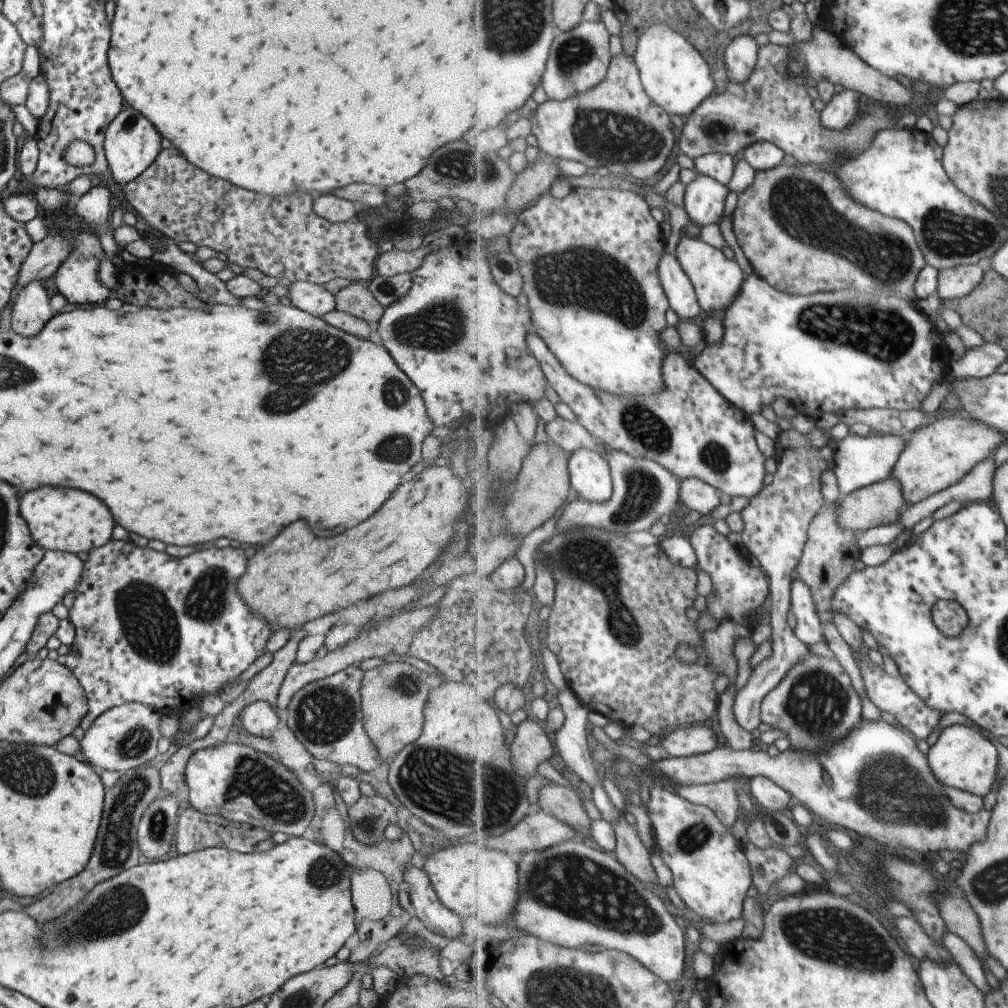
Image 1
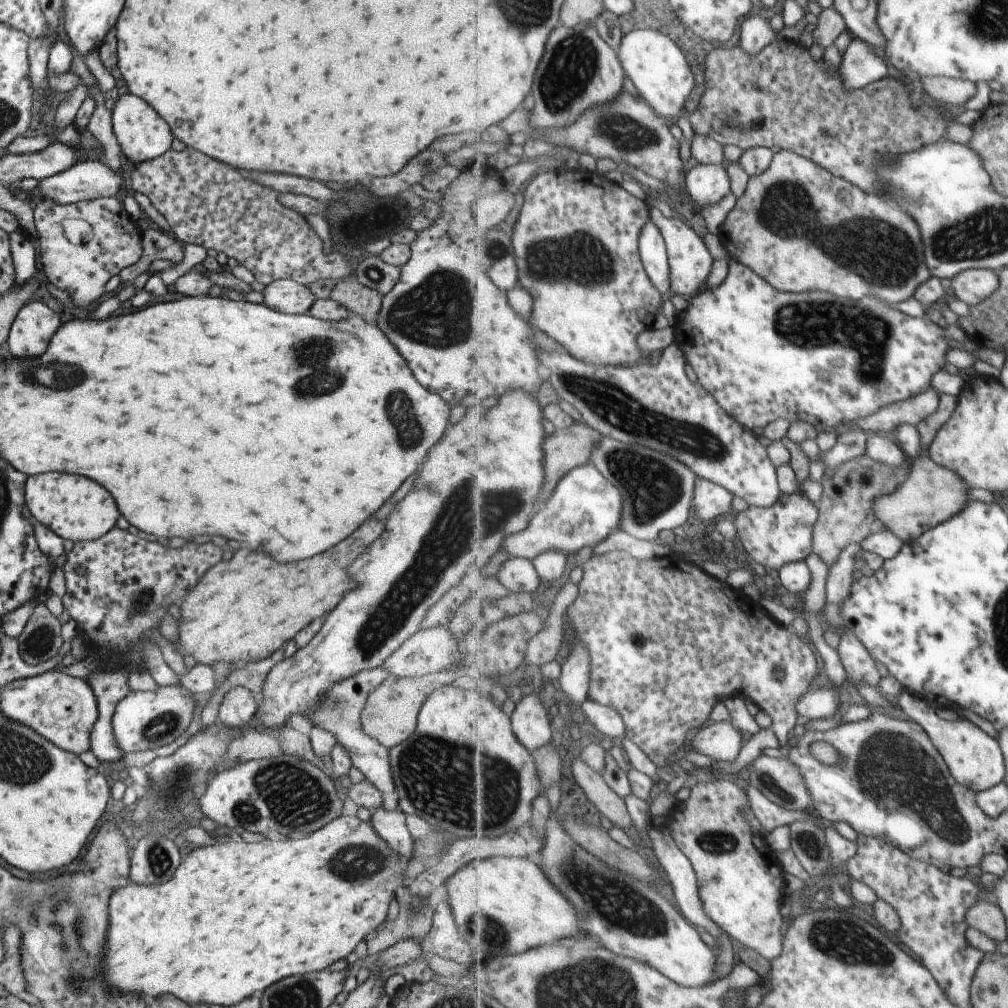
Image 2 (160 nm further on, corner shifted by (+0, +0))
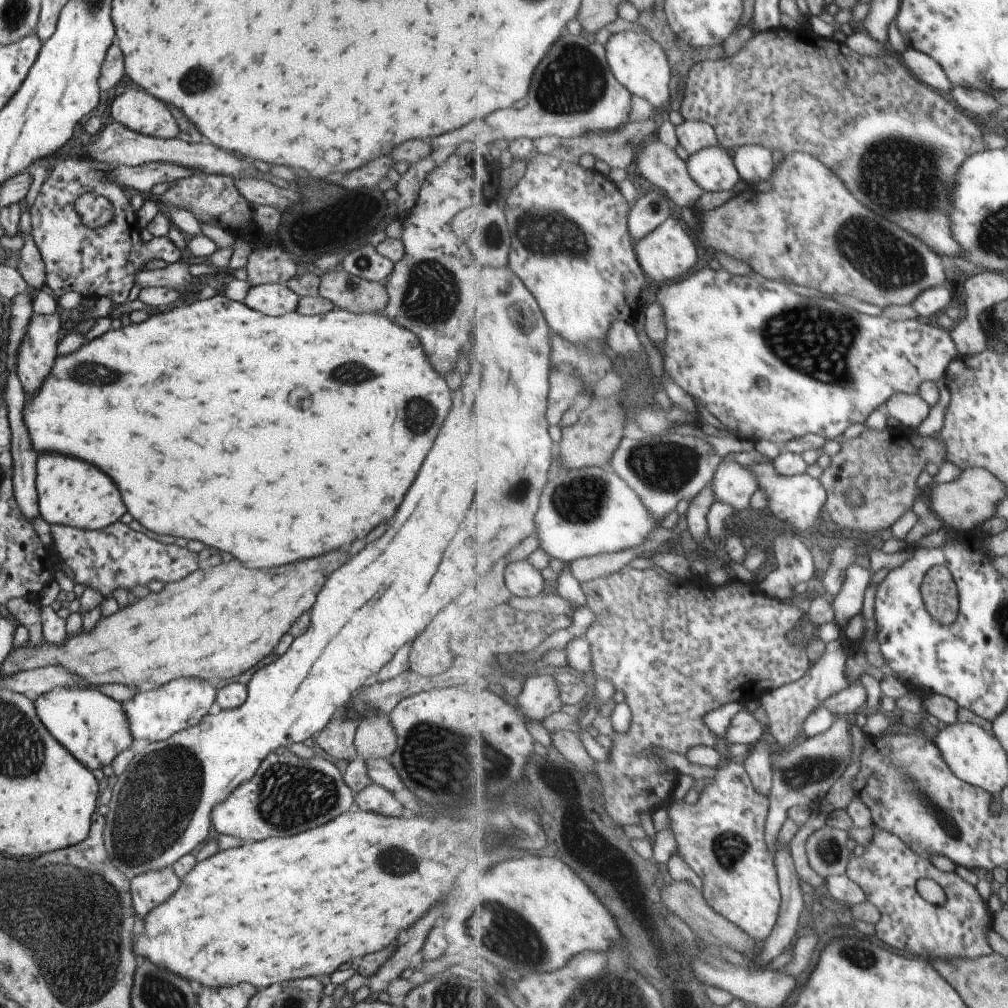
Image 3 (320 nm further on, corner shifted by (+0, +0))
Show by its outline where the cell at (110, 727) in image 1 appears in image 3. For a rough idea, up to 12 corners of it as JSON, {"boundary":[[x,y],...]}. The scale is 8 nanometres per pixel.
{"boundary":[[181,677],[121,702],[134,740],[197,724],[214,682]]}

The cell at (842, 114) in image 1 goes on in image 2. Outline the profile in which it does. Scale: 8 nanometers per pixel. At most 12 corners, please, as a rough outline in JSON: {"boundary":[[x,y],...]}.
{"boundary":[[864,39],[852,40],[843,56],[841,82],[855,92],[889,72]]}

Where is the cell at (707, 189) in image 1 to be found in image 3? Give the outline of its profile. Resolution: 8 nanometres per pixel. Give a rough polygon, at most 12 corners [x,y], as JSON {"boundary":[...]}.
{"boundary":[[723,144],[692,154],[692,177],[707,192],[731,190],[742,178]]}

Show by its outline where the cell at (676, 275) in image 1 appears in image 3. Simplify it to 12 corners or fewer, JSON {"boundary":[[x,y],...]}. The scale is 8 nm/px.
{"boundary":[[643,192],[629,213],[635,241],[676,215],[670,194]]}

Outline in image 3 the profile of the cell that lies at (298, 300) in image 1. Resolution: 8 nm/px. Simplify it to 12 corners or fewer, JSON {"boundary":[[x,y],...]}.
{"boundary":[[281,283],[253,285],[245,306],[270,317],[295,311]]}

